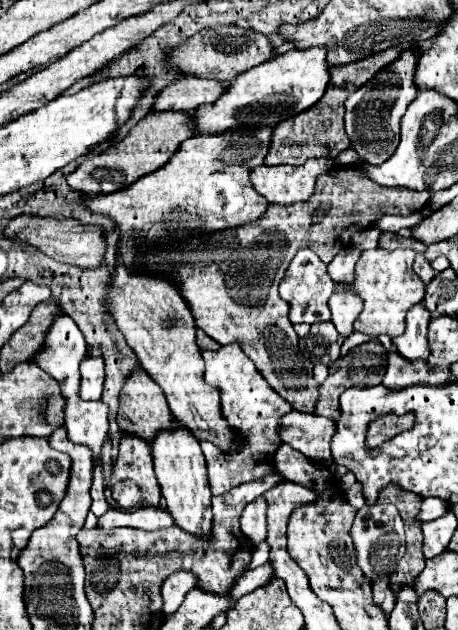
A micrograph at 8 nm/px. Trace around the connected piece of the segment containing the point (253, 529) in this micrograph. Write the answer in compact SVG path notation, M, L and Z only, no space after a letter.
M259 496L259 498L253 500L251 504L247 504L247 508L243 510L241 530L243 530L243 534L245 534L253 544L263 542L265 536L267 536L265 512L267 512L267 504L265 504L265 498L263 498L263 496Z

